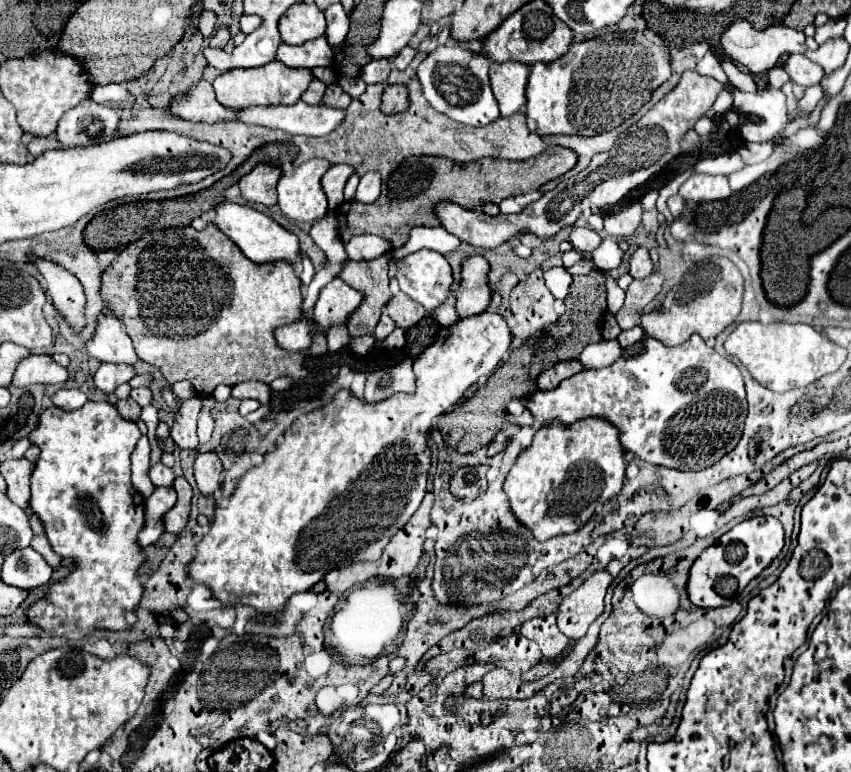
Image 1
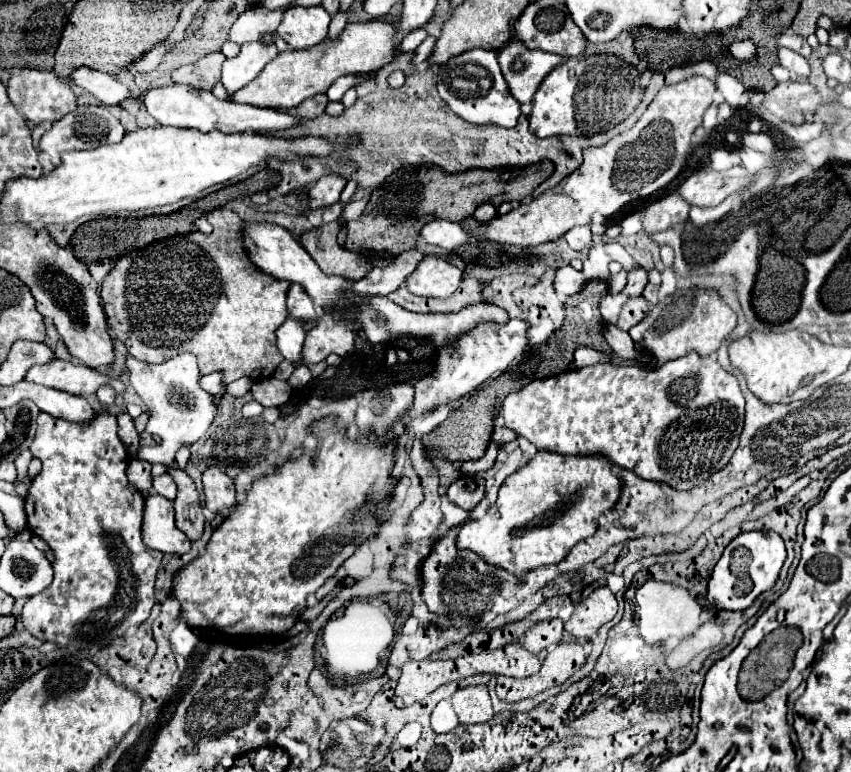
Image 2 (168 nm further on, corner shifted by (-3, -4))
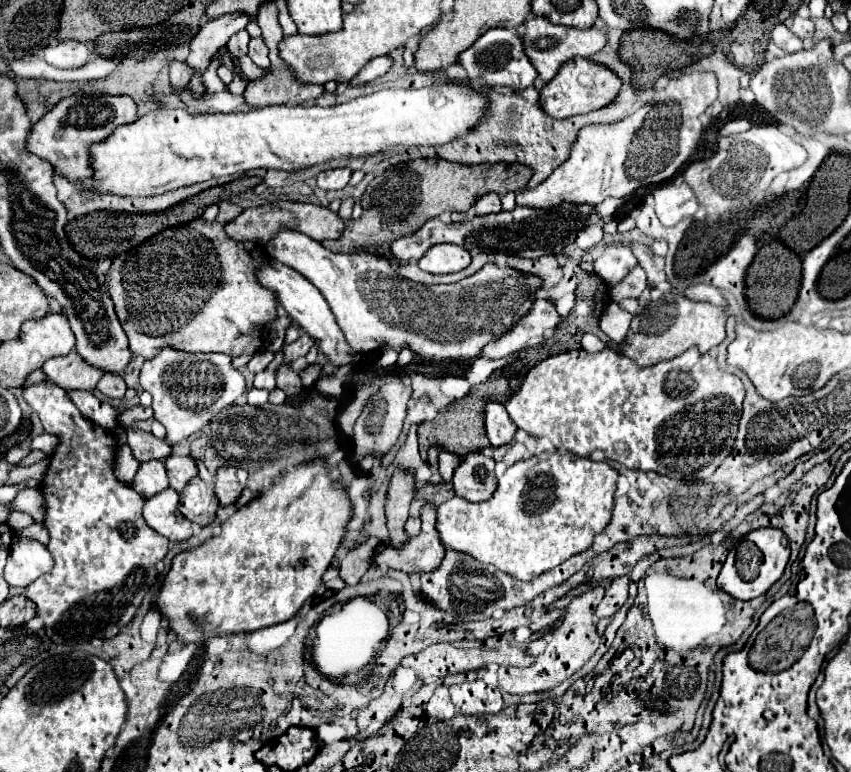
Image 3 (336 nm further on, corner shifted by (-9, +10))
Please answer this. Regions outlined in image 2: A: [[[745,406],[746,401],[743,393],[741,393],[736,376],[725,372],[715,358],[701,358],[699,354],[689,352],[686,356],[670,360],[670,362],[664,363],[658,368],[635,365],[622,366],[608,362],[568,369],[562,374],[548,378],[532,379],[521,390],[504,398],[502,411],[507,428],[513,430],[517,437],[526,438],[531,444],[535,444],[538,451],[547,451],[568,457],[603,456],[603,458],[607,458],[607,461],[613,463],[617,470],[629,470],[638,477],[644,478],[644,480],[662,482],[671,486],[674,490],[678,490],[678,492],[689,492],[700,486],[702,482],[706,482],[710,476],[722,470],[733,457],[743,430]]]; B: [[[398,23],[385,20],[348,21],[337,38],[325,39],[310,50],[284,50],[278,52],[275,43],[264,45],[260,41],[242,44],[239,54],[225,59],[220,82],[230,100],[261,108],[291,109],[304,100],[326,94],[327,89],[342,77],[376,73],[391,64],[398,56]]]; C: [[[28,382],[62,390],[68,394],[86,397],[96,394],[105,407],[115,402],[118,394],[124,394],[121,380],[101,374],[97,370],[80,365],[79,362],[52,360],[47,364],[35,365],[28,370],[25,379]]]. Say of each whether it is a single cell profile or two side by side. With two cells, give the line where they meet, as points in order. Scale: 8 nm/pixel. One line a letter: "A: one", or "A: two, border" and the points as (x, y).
A: one
B: two, border (278, 52), (251, 81), (239, 88), (230, 98)
C: two, border (96, 393), (104, 384), (110, 385), (118, 393)

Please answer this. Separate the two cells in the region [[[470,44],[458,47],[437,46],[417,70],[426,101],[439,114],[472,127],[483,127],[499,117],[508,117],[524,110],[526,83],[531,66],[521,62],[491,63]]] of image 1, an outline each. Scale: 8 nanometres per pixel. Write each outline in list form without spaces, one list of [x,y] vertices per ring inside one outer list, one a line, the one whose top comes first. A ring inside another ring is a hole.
[[[470,44],[458,47],[437,46],[432,50],[417,70],[417,77],[422,86],[426,101],[439,114],[472,127],[483,127],[501,117],[498,102],[494,98],[489,81],[491,60],[478,50],[470,50]]]
[[[521,62],[491,63],[489,81],[501,117],[524,110],[526,83],[531,66]]]

